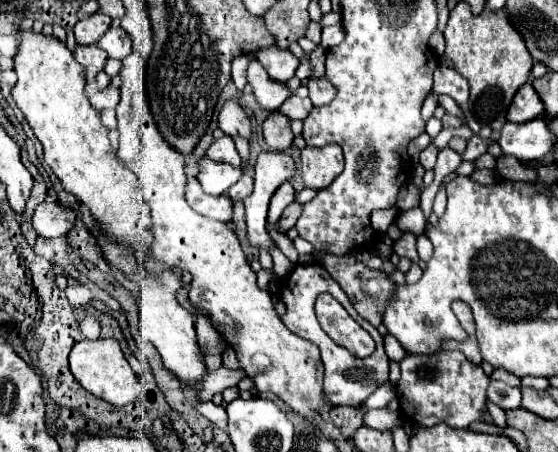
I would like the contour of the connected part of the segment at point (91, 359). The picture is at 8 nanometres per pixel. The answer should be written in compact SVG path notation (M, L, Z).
M80 340L70 352L70 370L74 378L96 398L102 398L114 406L126 406L144 394L140 378L124 358L118 340Z

